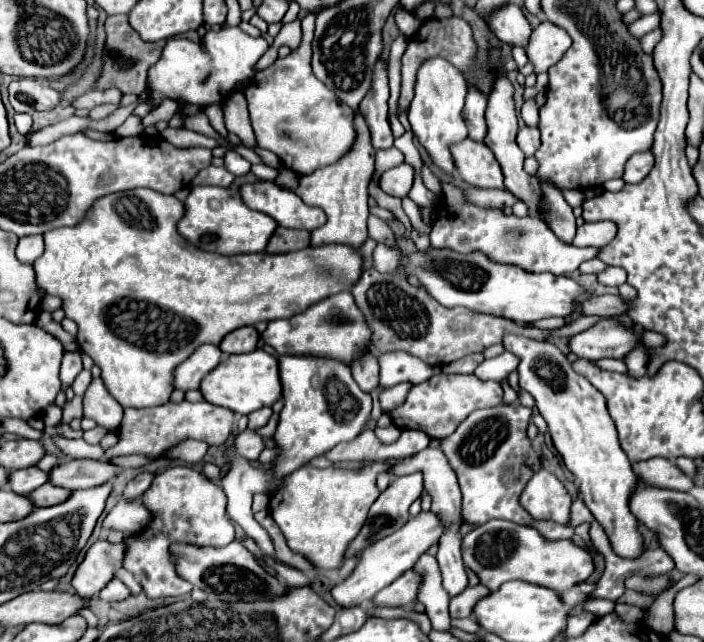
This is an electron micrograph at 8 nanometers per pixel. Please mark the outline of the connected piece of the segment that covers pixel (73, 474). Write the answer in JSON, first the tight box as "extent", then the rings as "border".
{"extent":[51,460,119,490],"border":[[[69,460],[51,472],[51,482],[69,490],[81,490],[111,482],[117,474],[119,466],[107,460]]]}

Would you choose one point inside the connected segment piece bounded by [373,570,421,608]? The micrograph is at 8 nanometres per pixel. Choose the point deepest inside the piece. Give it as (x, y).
(402, 592)

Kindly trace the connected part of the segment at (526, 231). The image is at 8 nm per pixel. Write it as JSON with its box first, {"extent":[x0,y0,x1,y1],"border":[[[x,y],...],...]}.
{"extent":[429,182,597,276],"border":[[[449,182],[441,184],[443,196],[435,206],[435,222],[429,234],[433,248],[451,248],[461,254],[483,252],[493,262],[503,262],[511,266],[519,266],[527,272],[535,272],[531,262],[539,262],[539,272],[551,272],[555,276],[571,274],[579,268],[581,262],[597,256],[597,248],[575,248],[559,240],[551,228],[537,216],[517,218],[515,214],[503,214],[503,210],[481,208],[467,202],[465,192]]]}

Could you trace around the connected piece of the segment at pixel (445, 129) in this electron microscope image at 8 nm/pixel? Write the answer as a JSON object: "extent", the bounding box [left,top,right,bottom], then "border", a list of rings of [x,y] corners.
{"extent":[409,58,467,174],"border":[[[427,58],[427,62],[423,62],[423,66],[417,72],[415,98],[409,108],[409,122],[421,146],[427,148],[431,160],[447,174],[455,170],[449,144],[467,138],[467,126],[461,116],[465,96],[467,96],[467,80],[459,70],[455,70],[451,62],[447,62],[445,58]]]}

